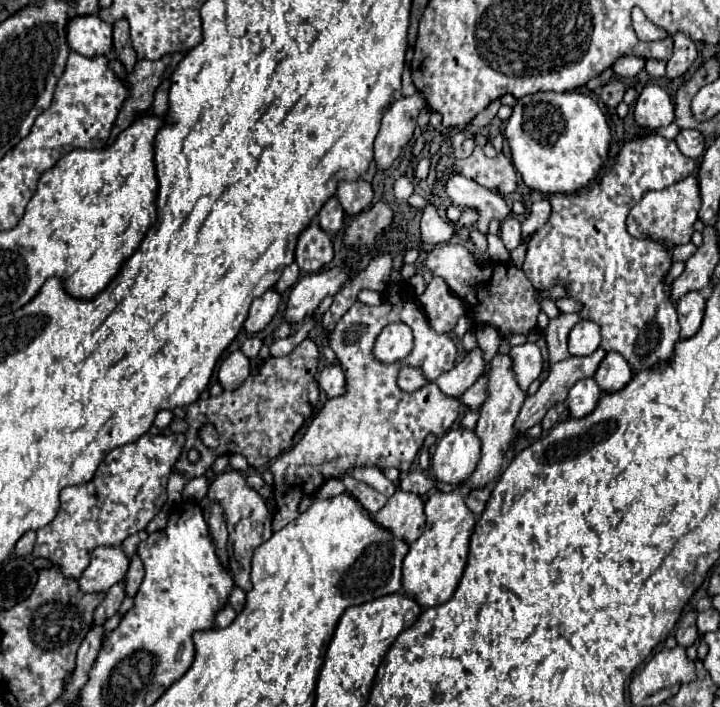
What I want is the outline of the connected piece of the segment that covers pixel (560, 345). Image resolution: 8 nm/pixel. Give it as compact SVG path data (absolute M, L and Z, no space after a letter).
M562 313L556 319L550 319L548 329L546 329L546 341L548 341L548 353L550 353L550 363L558 363L566 359L568 353L568 333L570 329L580 321L578 313Z

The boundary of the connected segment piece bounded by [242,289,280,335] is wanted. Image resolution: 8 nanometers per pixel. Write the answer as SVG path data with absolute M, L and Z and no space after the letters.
M270 289L266 291L262 297L258 297L252 307L250 307L250 313L242 325L244 333L248 335L254 335L254 333L260 333L274 317L274 313L278 311L278 305L280 305L280 295Z

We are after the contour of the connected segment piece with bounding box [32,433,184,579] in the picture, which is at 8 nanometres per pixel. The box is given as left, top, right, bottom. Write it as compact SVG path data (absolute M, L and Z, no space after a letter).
M142 435L138 441L112 449L88 483L64 487L60 511L46 527L36 531L34 557L44 557L60 565L66 577L80 577L88 567L90 555L100 545L120 547L122 541L146 529L166 503L166 481L172 465L180 457L184 435Z

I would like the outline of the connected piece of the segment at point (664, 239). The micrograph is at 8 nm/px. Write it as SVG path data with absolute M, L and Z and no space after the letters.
M694 175L662 189L662 191L648 191L640 203L636 203L626 219L626 229L632 237L638 239L652 239L660 245L666 245L666 249L672 249L676 245L690 243L690 237L694 233L694 221L698 219L700 209L700 191L698 181Z

